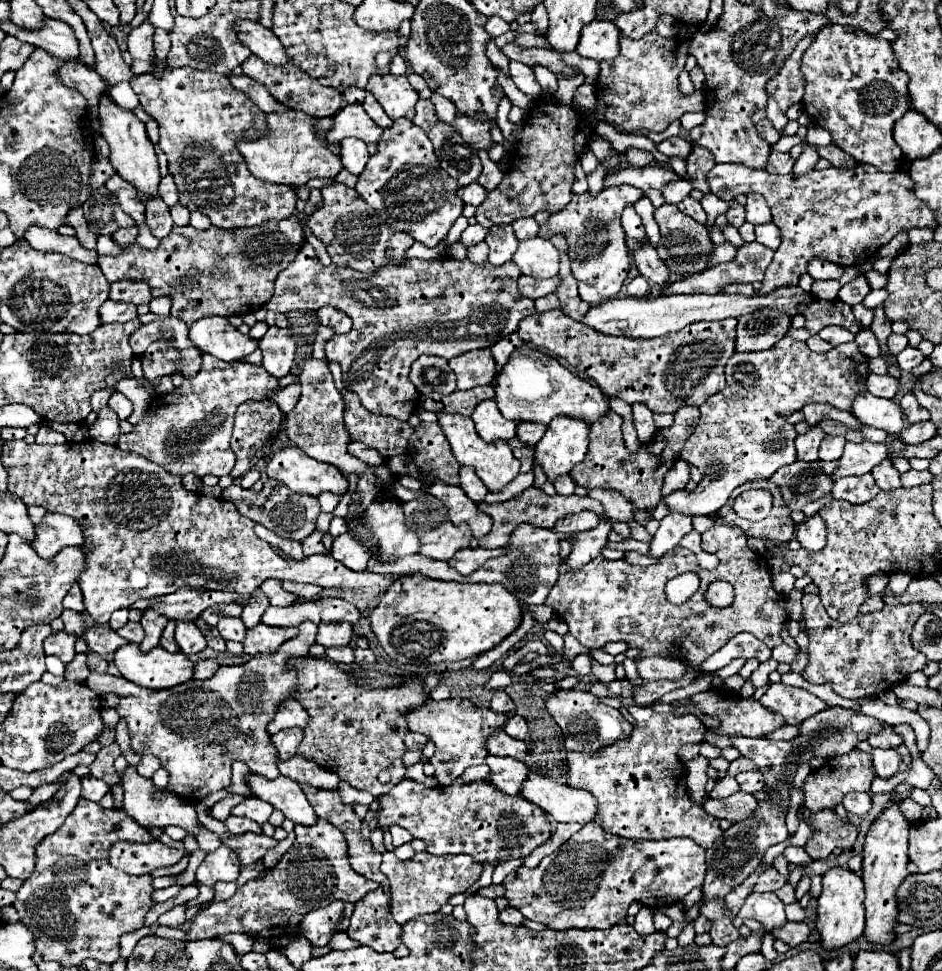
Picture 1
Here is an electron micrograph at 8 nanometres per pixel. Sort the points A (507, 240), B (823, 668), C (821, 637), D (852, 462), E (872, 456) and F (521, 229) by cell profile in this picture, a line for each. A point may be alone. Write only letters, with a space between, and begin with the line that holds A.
A
B C
D E
F

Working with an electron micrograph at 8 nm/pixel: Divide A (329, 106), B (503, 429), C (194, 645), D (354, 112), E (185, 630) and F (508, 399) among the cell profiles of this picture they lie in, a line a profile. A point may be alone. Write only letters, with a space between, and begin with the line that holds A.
A
B
C E
D
F

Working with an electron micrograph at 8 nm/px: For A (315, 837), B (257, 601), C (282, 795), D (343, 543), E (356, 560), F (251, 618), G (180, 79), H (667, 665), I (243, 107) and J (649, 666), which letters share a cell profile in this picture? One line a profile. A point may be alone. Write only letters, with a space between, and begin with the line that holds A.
A
B F
C
D E
G I
H J

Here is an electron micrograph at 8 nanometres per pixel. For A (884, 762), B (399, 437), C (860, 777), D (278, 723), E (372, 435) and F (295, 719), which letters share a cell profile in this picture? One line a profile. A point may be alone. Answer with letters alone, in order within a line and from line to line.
A
B E
C
D F

